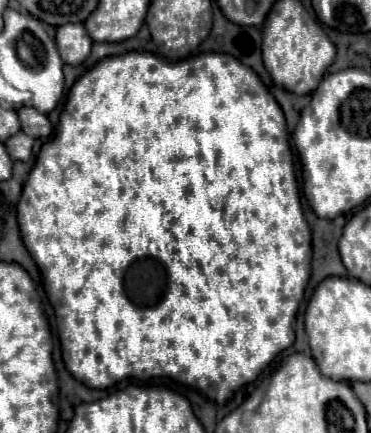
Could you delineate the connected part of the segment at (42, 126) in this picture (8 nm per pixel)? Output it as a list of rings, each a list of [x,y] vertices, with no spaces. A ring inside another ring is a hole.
[[[21,107],[17,111],[17,115],[21,119],[23,133],[27,133],[29,137],[35,137],[37,139],[37,137],[49,137],[51,135],[53,127],[51,127],[47,115],[39,113],[37,109],[33,109],[33,107]]]

